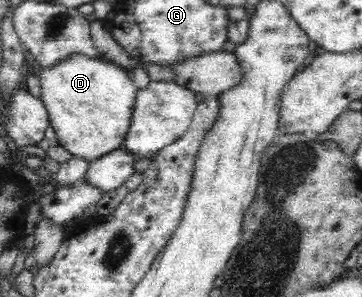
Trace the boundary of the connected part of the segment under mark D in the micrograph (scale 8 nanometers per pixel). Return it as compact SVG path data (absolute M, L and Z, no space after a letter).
M72 55L64 63L42 69L39 77L41 102L47 111L59 145L90 164L108 152L122 148L129 131L135 105L133 78L116 64L86 55Z

